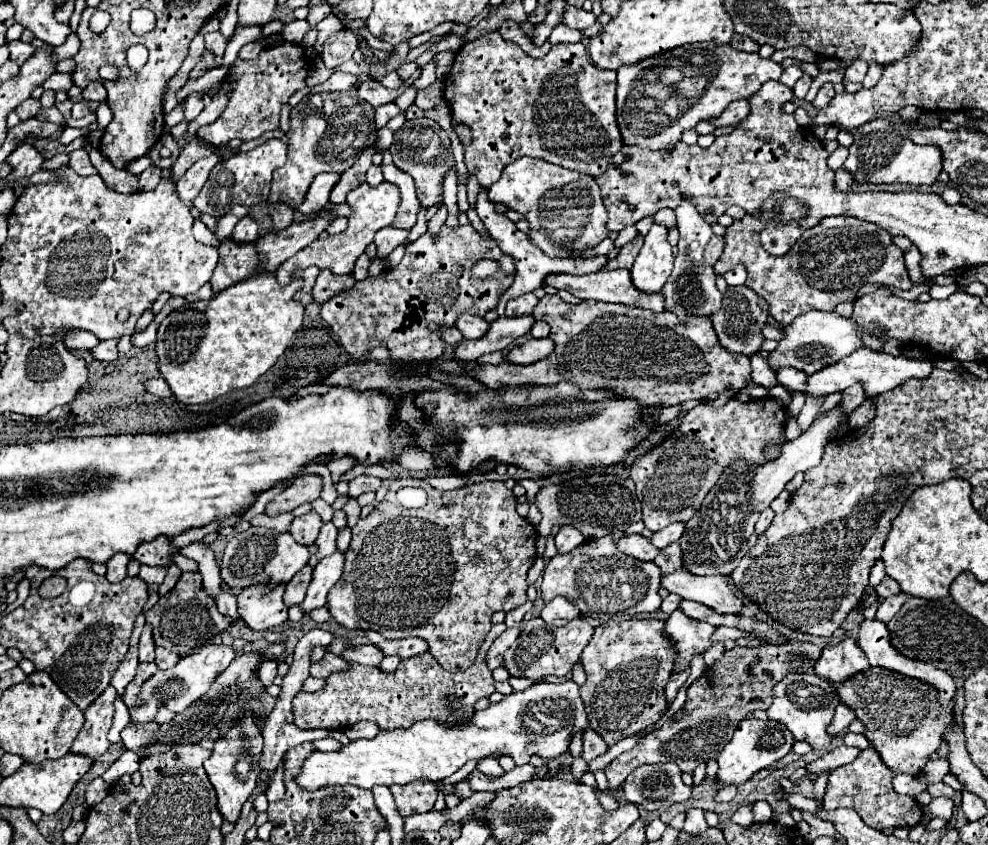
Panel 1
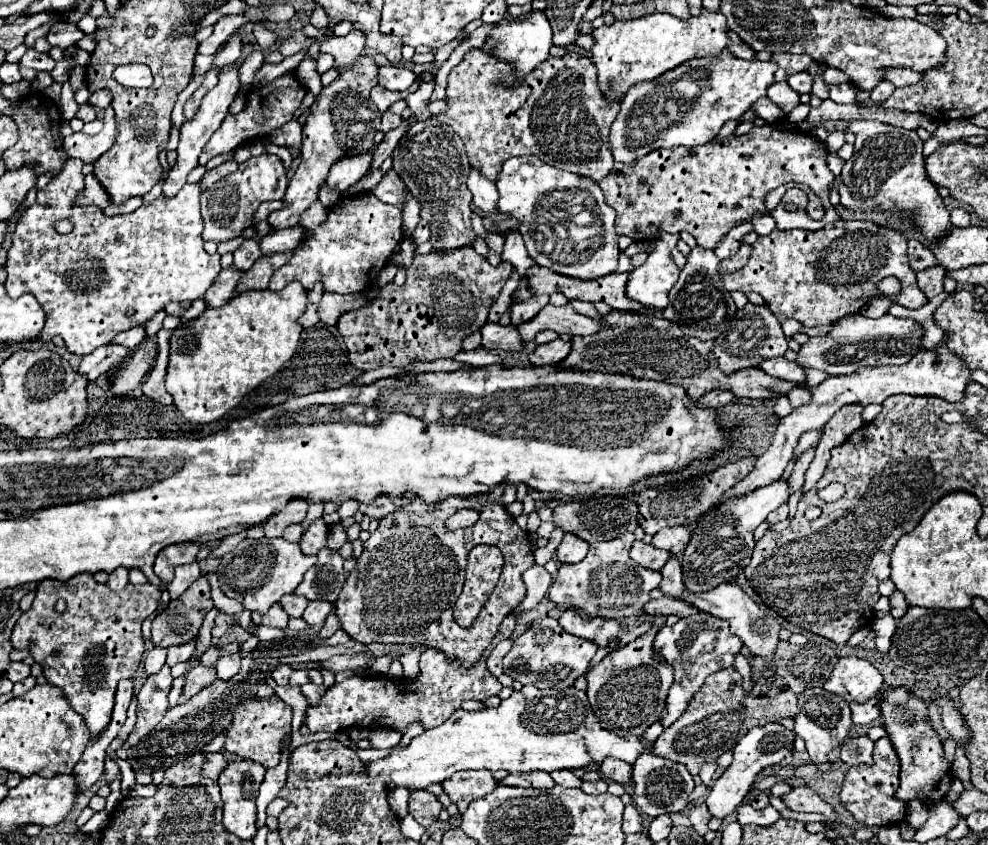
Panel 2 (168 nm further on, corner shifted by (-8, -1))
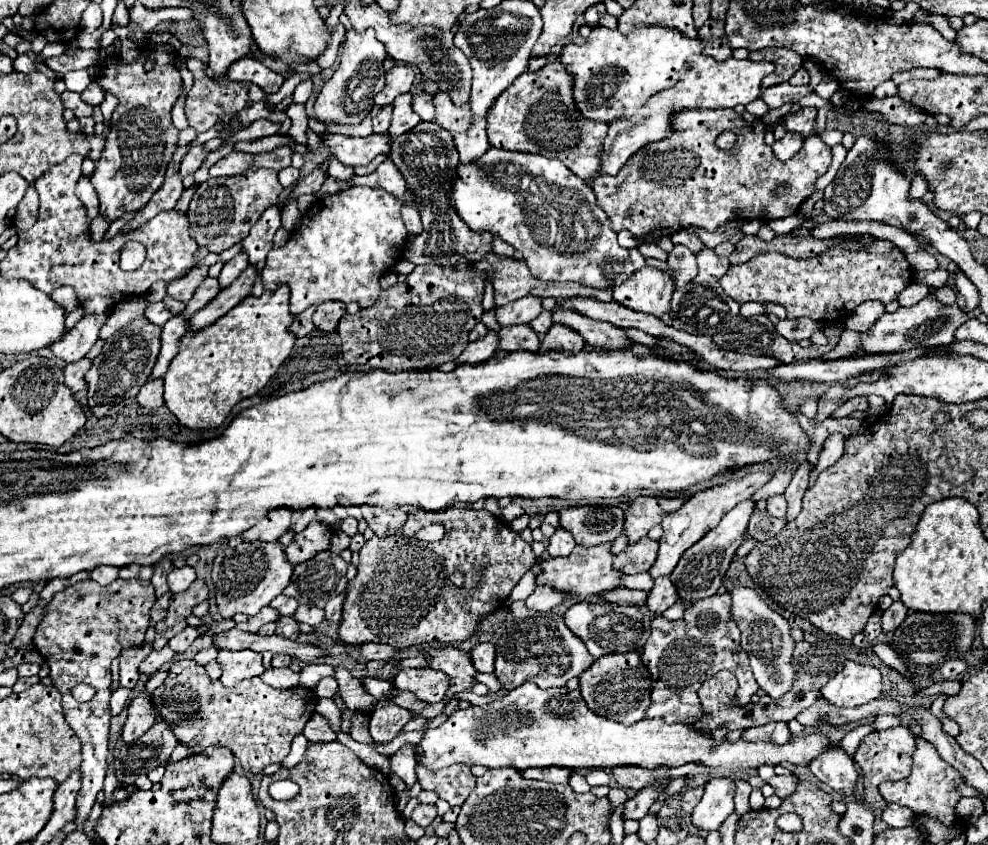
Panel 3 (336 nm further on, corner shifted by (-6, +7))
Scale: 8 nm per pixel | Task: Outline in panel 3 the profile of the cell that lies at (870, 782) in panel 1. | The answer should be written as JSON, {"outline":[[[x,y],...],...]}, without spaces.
{"outline":[[[895,726],[895,728],[881,730],[881,732],[873,732],[873,734],[869,734],[861,740],[859,750],[853,756],[853,760],[861,766],[861,772],[863,772],[863,804],[867,808],[885,810],[887,802],[879,794],[879,784],[883,780],[901,780],[901,778],[905,778],[911,772],[911,754],[913,754],[913,750],[915,750],[915,736],[905,726]]]}

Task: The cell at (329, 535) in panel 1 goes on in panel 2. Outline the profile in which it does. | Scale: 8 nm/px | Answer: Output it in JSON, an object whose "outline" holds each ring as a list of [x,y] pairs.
{"outline":[[[323,548],[317,554],[317,564],[305,574],[295,594],[305,596],[307,600],[327,600],[335,604],[343,584],[345,584],[343,558],[339,556],[339,552]]]}

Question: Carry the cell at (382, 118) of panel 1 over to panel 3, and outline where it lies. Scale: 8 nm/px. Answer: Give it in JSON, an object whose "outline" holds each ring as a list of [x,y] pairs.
{"outline":[[[383,106],[379,114],[373,118],[373,130],[385,134],[389,130],[389,122],[391,122],[391,106]]]}

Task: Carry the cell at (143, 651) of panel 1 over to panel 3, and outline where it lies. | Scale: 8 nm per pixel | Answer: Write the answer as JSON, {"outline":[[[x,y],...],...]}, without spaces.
{"outline":[[[163,646],[161,650],[151,650],[151,654],[139,664],[141,666],[141,670],[139,672],[143,672],[143,674],[155,674],[159,668],[163,668],[167,662],[171,662],[171,658],[173,658],[173,650],[169,648],[169,646]]]}

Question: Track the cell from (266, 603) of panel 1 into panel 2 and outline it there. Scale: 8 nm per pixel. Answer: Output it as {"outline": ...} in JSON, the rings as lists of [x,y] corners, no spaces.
{"outline":[[[279,604],[271,606],[271,610],[267,614],[259,614],[259,612],[251,614],[251,624],[253,626],[263,624],[263,626],[273,626],[273,628],[287,628],[287,620],[289,620],[289,616]]]}

